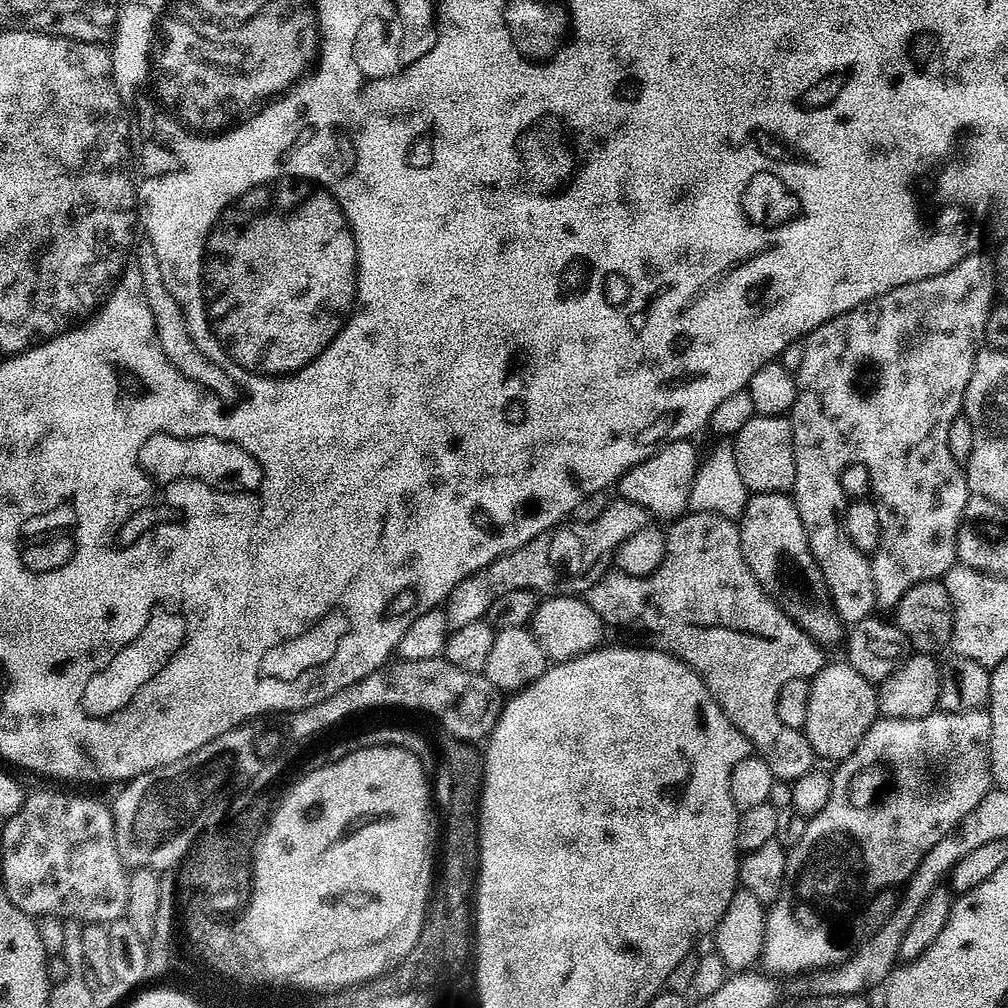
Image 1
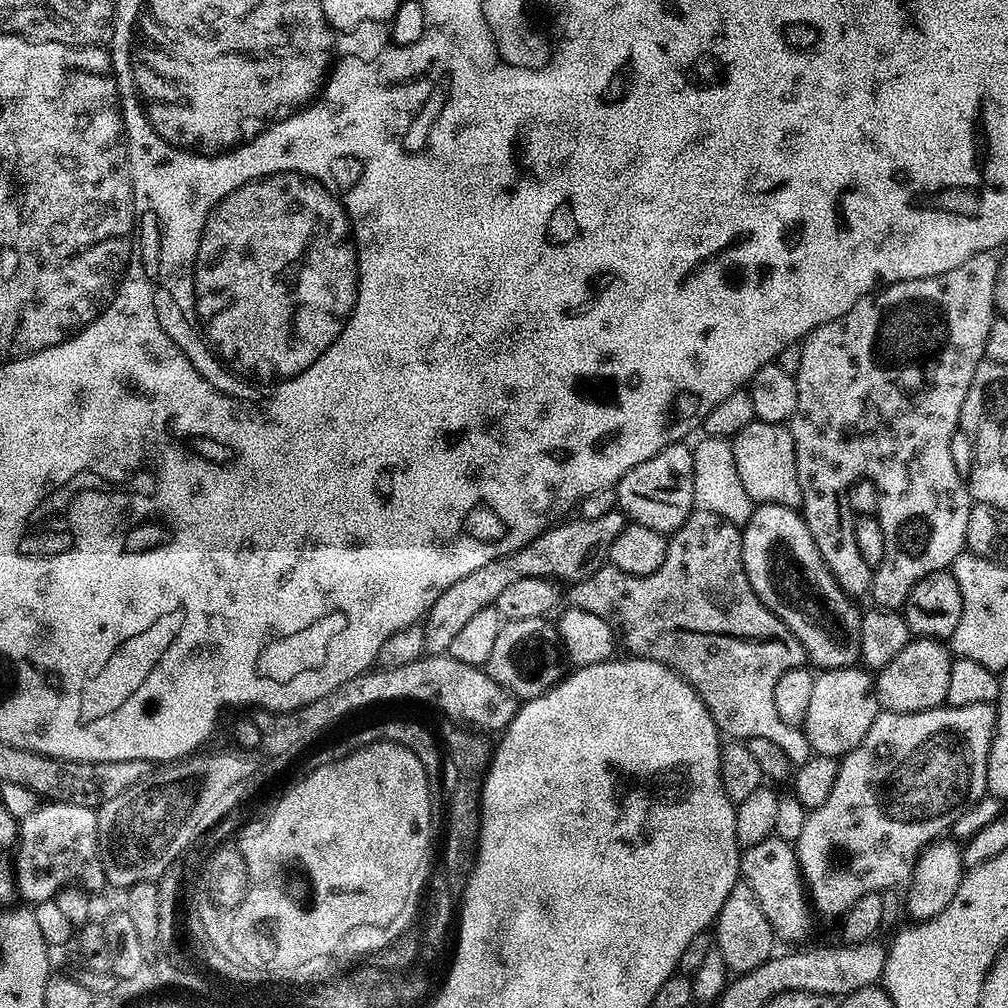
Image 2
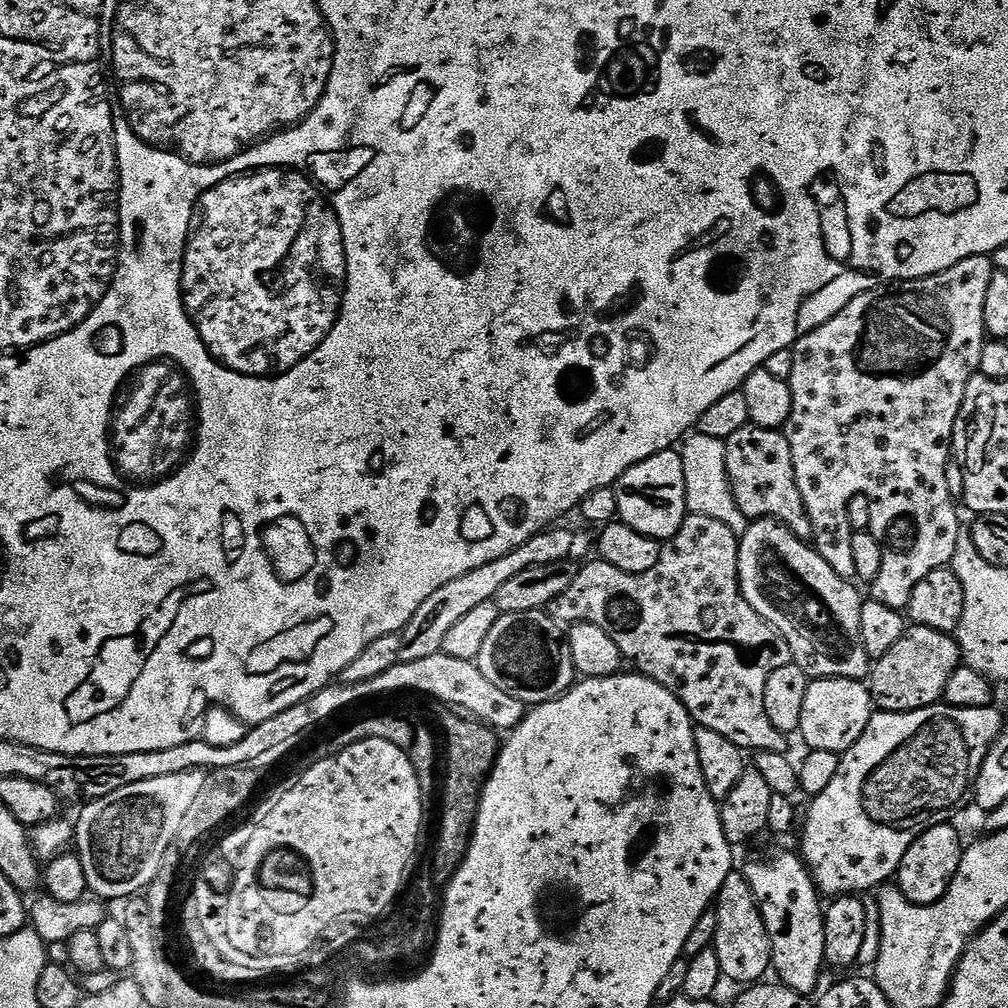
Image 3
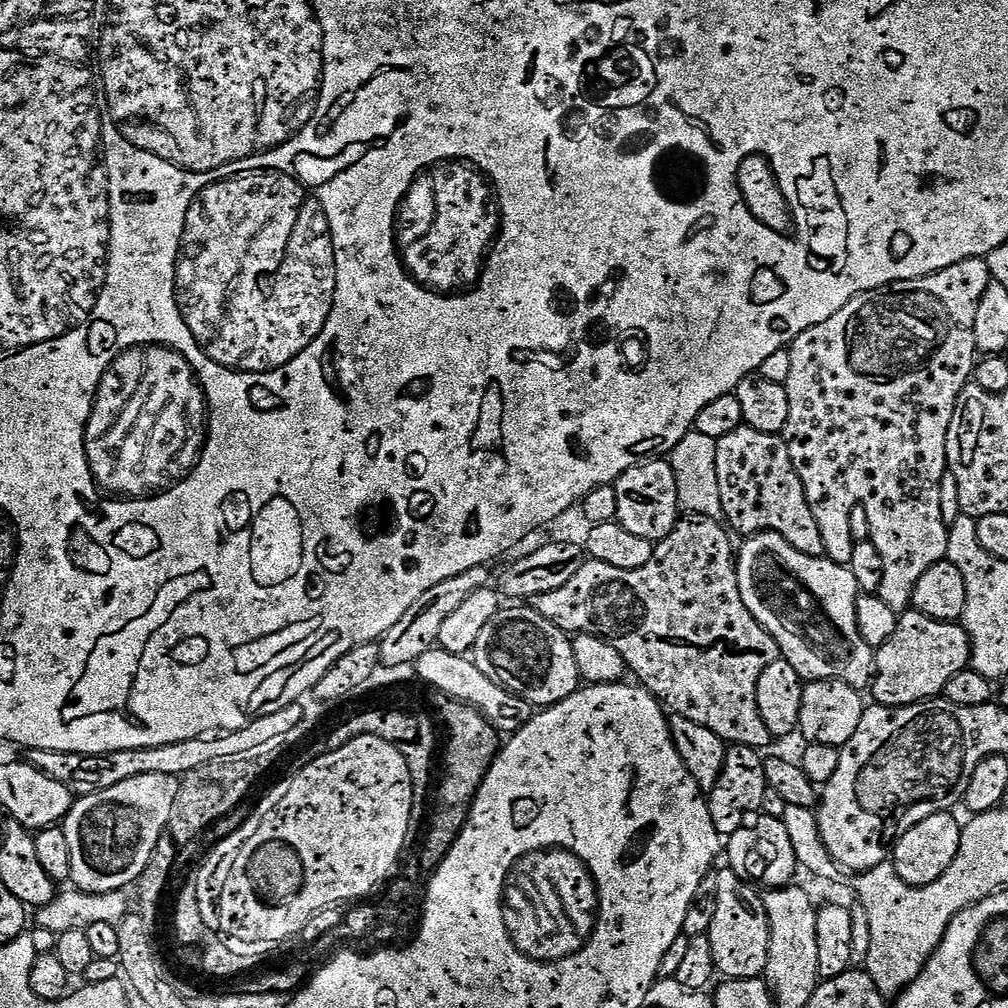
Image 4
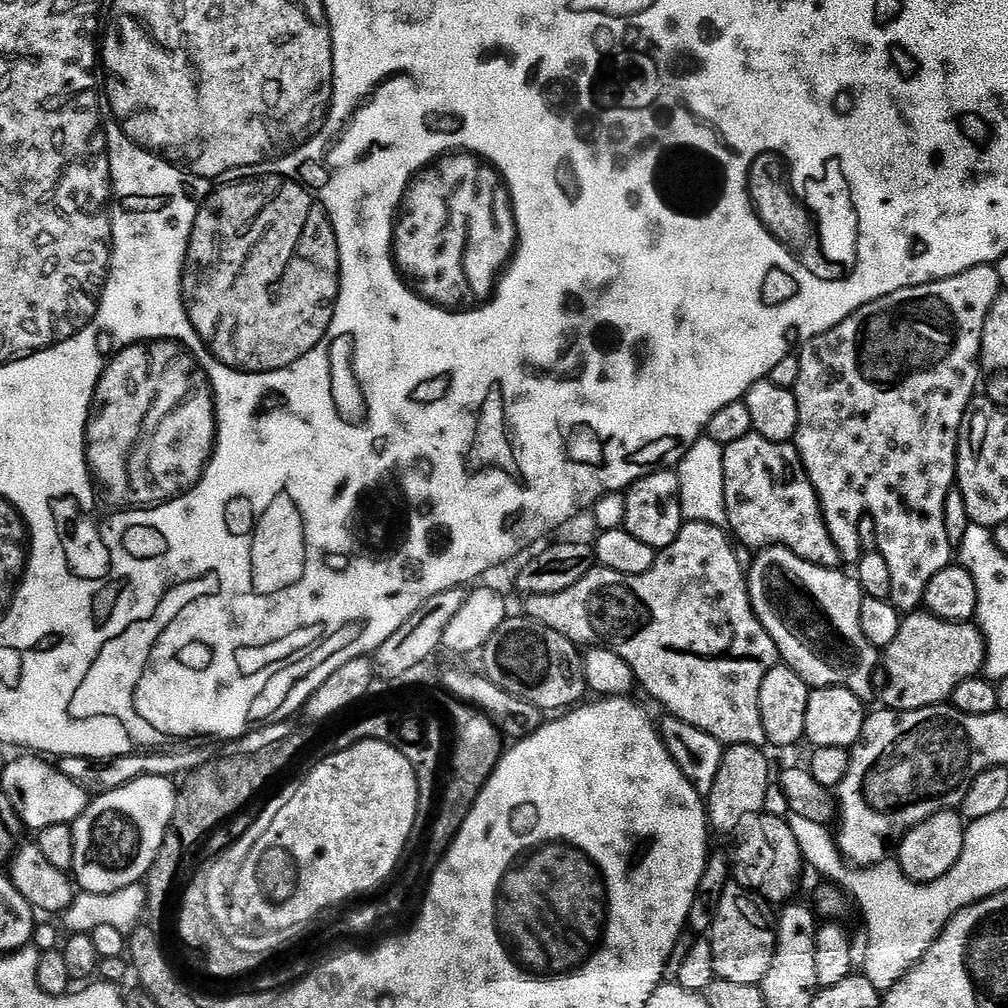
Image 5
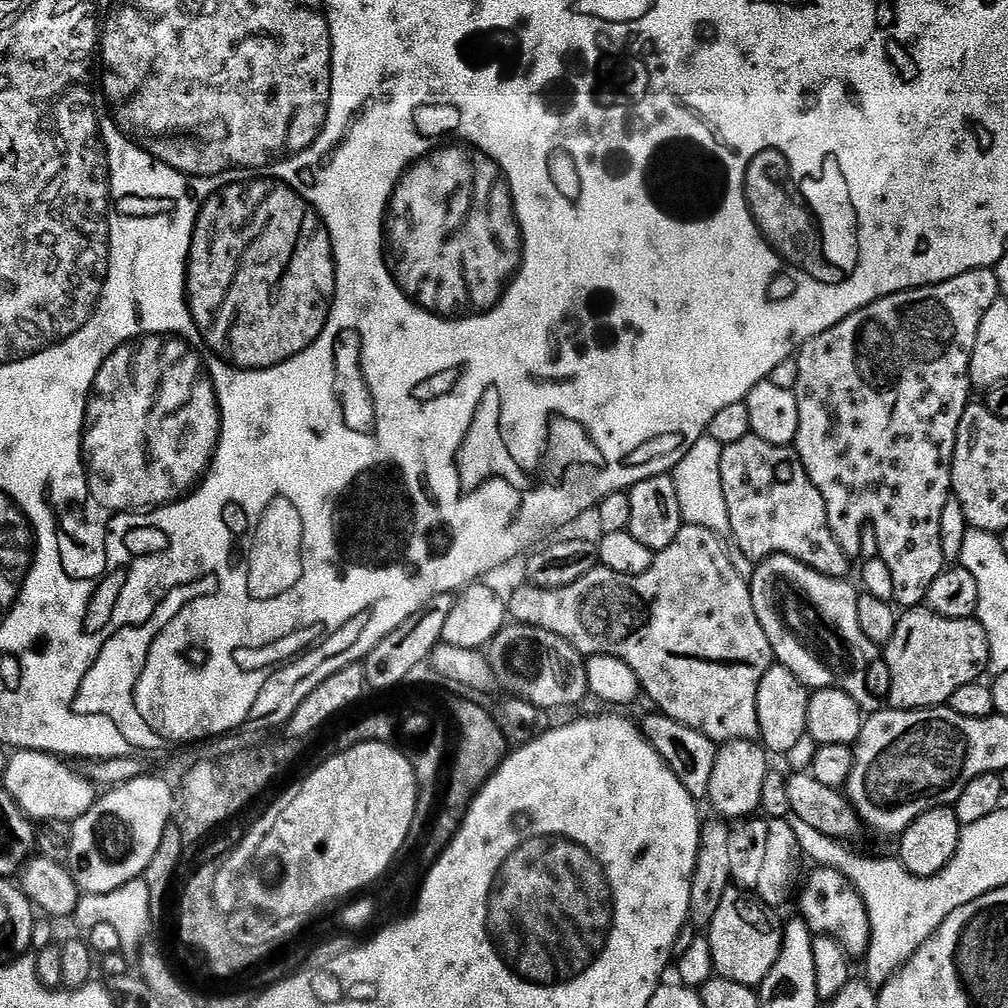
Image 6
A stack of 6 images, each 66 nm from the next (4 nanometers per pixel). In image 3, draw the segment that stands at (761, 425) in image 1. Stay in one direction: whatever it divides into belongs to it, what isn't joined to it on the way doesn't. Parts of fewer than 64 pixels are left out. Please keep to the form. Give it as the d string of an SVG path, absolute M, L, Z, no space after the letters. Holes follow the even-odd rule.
M755 426L738 430L738 434L734 434L726 442L726 462L728 480L732 483L732 492L740 504L740 509L744 511L745 521L777 520L778 523L785 524L800 540L805 542L812 540L812 523L802 502L802 494L798 490L790 442L787 441L783 431Z

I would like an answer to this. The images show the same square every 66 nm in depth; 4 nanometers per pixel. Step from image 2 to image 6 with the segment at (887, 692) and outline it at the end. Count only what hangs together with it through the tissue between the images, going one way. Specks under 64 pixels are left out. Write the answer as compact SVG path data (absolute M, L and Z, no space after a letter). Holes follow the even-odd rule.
M927 606L907 609L897 619L890 642L883 649L882 662L888 667L888 700L893 709L911 712L913 708L947 705L950 694L961 686L977 683L988 666L986 630L980 621L939 616Z

